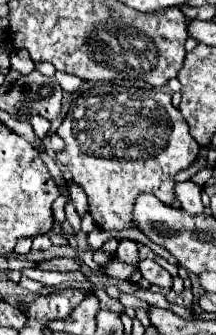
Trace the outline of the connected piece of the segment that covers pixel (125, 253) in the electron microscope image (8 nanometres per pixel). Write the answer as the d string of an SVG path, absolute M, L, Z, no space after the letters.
M122 239L118 249L116 249L116 255L120 261L128 263L128 265L138 265L140 263L140 251L138 251L138 243L130 241L130 239Z

